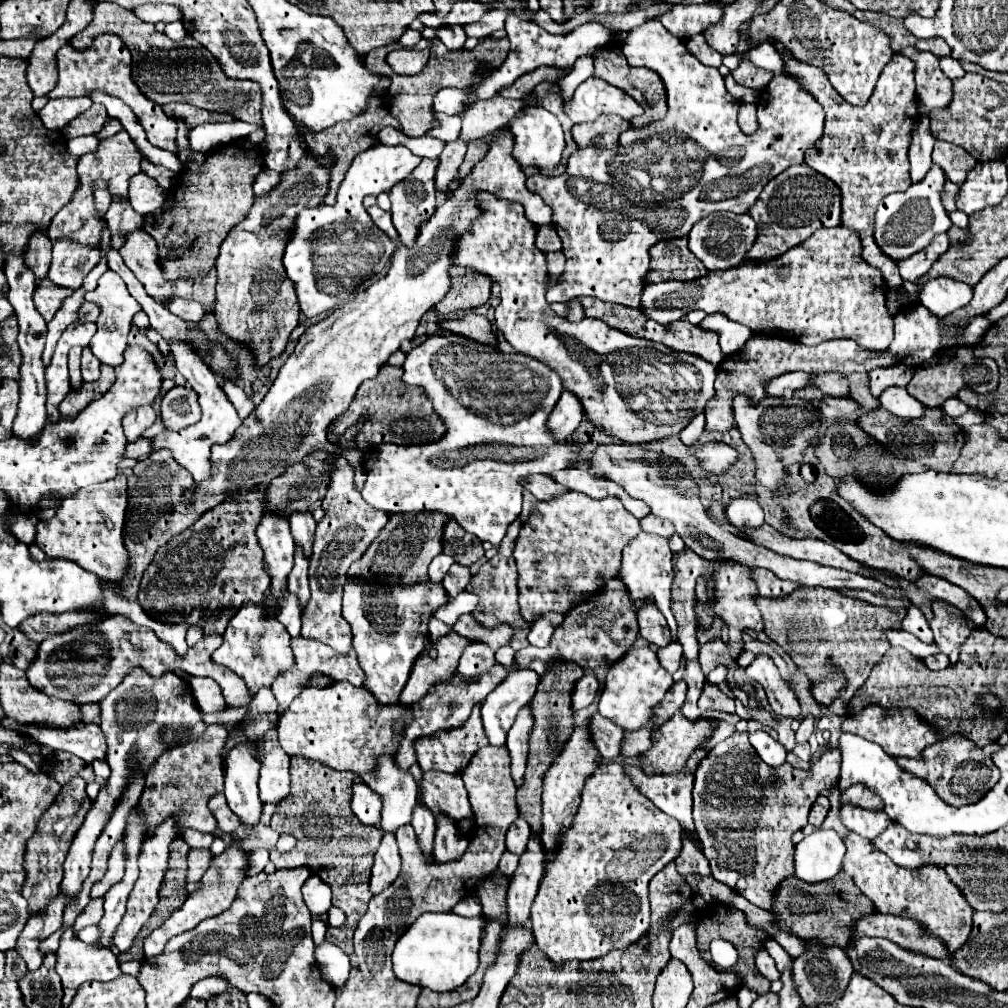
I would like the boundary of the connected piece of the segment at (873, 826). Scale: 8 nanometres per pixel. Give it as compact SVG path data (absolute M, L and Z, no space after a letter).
M851 804L841 808L839 820L849 832L857 832L869 840L879 836L891 824L891 818L885 812L871 812Z

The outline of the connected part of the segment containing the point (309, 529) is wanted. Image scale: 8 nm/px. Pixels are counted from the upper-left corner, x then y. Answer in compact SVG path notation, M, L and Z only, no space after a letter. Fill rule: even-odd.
M293 512L289 516L291 522L291 534L295 538L295 544L299 544L305 554L311 554L311 542L315 536L315 518L311 516L311 512Z

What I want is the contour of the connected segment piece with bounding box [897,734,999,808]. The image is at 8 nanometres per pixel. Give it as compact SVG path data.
M955 734L951 738L945 738L945 740L939 740L931 746L927 746L927 750L923 750L921 758L917 758L917 760L897 758L897 762L899 762L901 770L909 772L915 778L925 780L935 792L939 792L939 798L943 798L943 802L959 808L965 804L979 802L979 798L983 798L983 794L987 794L997 784L999 770L991 760L991 752L997 748L999 748L999 744L977 748L965 736Z

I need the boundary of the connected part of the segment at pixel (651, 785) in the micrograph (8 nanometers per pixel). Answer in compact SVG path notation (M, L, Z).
M695 750L695 754L691 754L691 758L687 760L687 770L681 770L679 774L659 774L659 776L647 776L643 774L639 768L635 766L625 766L625 770L631 774L633 784L657 806L661 808L665 814L673 816L679 820L685 838L691 838L691 842L695 842L699 846L699 836L695 834L695 824L693 824L693 816L691 816L691 790L693 790L693 780L695 780L695 770L697 764L705 758L707 750Z

